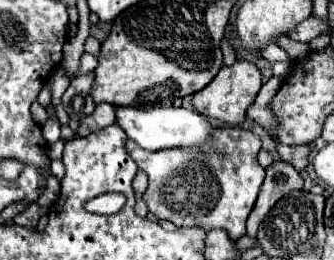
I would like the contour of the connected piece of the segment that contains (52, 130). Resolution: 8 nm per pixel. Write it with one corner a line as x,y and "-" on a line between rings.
53,104
49,106
49,118
47,118
47,122
41,126
41,132
43,132
43,138
47,140
47,144
53,144
53,142
59,140
61,128
59,128
57,114
55,114
55,106
53,106

